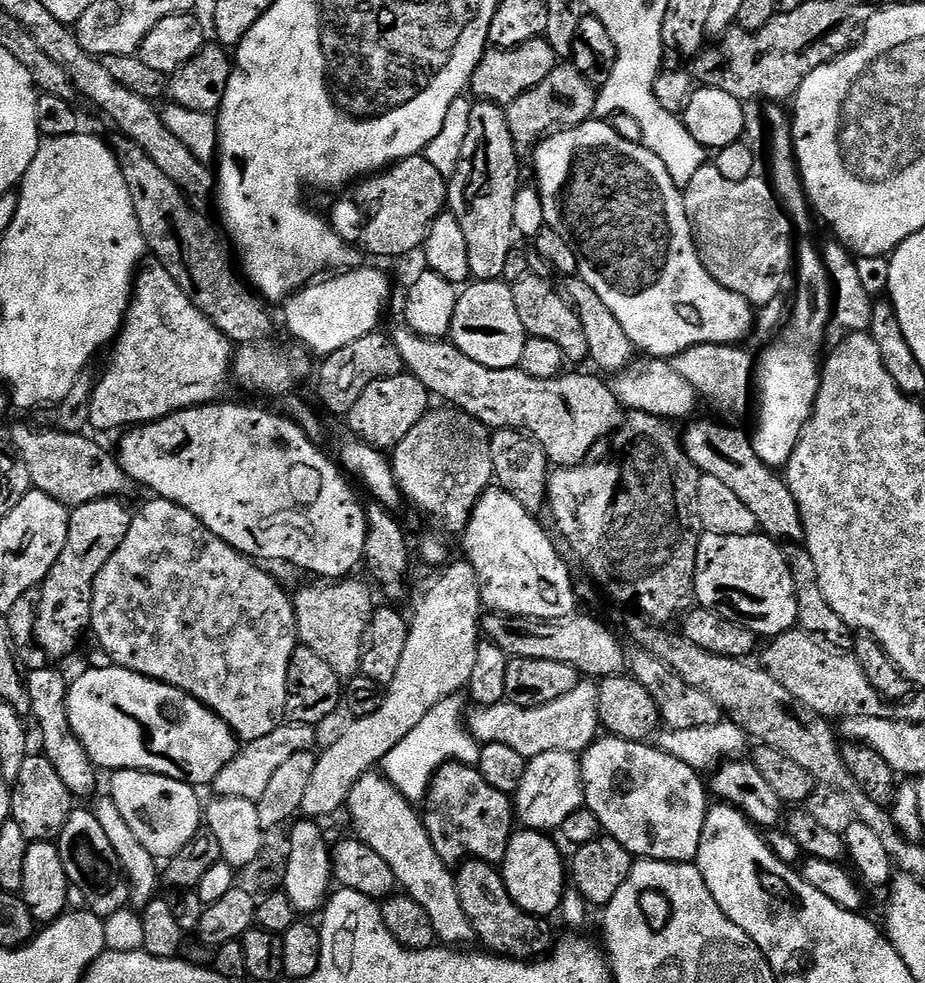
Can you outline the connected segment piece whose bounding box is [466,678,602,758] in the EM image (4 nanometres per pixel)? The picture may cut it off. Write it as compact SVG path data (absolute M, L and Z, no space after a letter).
M581 679L560 700L541 708L519 708L503 702L490 707L481 707L469 715L466 727L472 739L481 745L501 744L514 754L531 758L551 752L570 752L583 754L591 744L595 744L601 731L599 706L597 704L597 685L591 679Z

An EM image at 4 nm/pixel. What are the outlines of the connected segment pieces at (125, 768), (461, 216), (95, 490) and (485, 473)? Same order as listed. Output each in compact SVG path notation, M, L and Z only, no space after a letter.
M107 666L108 668L92 668L84 672L76 681L71 681L67 689L68 724L71 733L80 741L88 758L97 769L109 768L112 774L117 772L150 772L154 776L168 776L172 780L183 780L193 786L200 784L211 785L218 773L231 762L238 753L238 740L232 730L214 712L209 712L204 705L198 703L193 696L185 696L168 687L167 684L157 684L155 680L147 680L145 676L137 676L135 673L127 672L124 668Z
M491 102L473 103L466 142L462 142L458 166L448 180L447 207L454 214L466 238L471 279L476 282L501 279L506 270L506 258L514 251L514 206L518 199L517 148L508 130L505 109Z
M16 428L12 432L12 444L17 448L15 451L20 463L28 467L32 488L68 510L111 497L116 483L122 480L117 457L99 448L94 441L80 436L84 434L55 431L36 433L28 428Z
M425 415L424 419L418 422L418 426L414 426L414 430L410 430L410 434L406 434L406 438L402 438L402 442L396 445L390 456L392 474L405 501L409 500L418 511L433 516L446 531L460 534L468 525L468 519L476 509L480 496L493 483L490 448L484 440L475 440L432 415Z

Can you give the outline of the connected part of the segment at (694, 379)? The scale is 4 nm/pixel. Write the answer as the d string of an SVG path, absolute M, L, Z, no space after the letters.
M703 344L684 351L682 355L662 358L657 361L664 372L687 381L701 396L710 398L718 407L738 416L745 412L748 388L752 386L754 362L733 345Z

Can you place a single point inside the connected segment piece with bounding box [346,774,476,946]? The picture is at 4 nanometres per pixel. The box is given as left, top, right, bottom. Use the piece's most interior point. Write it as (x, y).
(384, 820)

